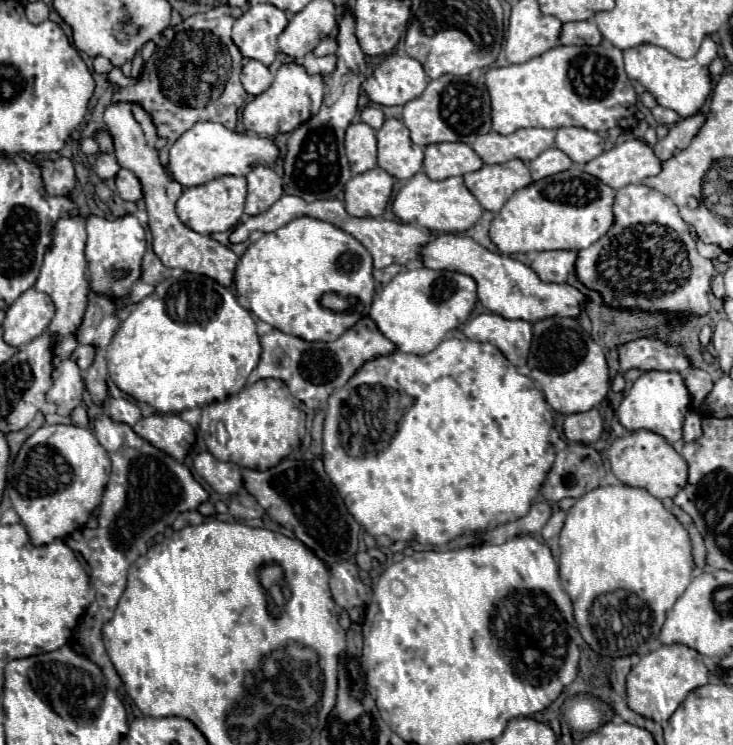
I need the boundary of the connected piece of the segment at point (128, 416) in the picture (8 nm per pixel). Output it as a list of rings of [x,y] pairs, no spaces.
[[[109,398],[107,400],[107,414],[115,422],[125,422],[129,426],[135,426],[135,422],[141,418],[139,406],[125,400],[125,398]]]

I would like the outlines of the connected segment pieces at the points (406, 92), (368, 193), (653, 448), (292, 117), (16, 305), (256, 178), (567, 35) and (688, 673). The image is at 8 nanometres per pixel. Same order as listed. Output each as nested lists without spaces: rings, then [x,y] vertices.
[[[387,54],[365,82],[365,94],[381,106],[403,106],[423,94],[429,78],[411,56]]]
[[[379,166],[355,174],[343,188],[345,210],[351,216],[381,216],[393,192],[393,176]]]
[[[635,430],[627,436],[617,438],[609,448],[611,472],[627,486],[637,486],[649,490],[655,498],[675,498],[675,494],[687,482],[687,462],[673,450],[673,446],[659,434],[649,430]]]
[[[295,62],[283,64],[277,70],[277,76],[273,84],[259,96],[255,96],[245,108],[243,108],[243,126],[247,132],[259,134],[259,136],[275,136],[279,132],[293,132],[301,122],[307,122],[311,112],[311,96],[317,94],[317,102],[321,104],[325,92],[323,76],[311,76],[307,70]]]
[[[29,288],[23,292],[9,308],[3,322],[3,338],[11,346],[23,346],[37,338],[37,334],[43,334],[55,314],[53,300],[37,292],[35,288]]]
[[[259,164],[245,178],[249,182],[249,192],[247,192],[247,202],[245,202],[247,216],[265,212],[283,194],[281,176],[277,176],[269,166]]]
[[[581,20],[581,22],[565,22],[563,28],[561,28],[559,40],[561,40],[561,44],[597,46],[597,44],[601,44],[603,36],[601,36],[601,32],[599,32],[595,22]]]
[[[685,644],[661,646],[639,660],[637,666],[627,674],[627,704],[633,712],[657,722],[657,712],[661,720],[667,720],[677,706],[687,698],[691,690],[709,682],[709,670],[703,664],[703,656]]]

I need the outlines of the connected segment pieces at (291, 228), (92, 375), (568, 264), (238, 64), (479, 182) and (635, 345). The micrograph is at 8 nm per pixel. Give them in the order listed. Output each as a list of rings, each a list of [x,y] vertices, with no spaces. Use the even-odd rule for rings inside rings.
[[[303,216],[251,242],[235,270],[235,288],[259,320],[303,340],[333,342],[369,314],[375,294],[373,260],[351,234]]]
[[[95,358],[91,368],[85,372],[85,386],[95,404],[103,404],[107,398],[107,366],[105,360]]]
[[[551,250],[551,252],[539,252],[533,260],[531,268],[543,282],[555,282],[563,284],[567,276],[573,272],[577,254],[571,250]]]
[[[221,4],[203,14],[193,14],[179,24],[179,34],[169,28],[159,40],[151,60],[145,66],[141,82],[125,78],[119,68],[109,70],[109,84],[121,86],[121,92],[113,94],[111,102],[133,102],[139,104],[153,120],[157,134],[167,139],[165,148],[159,153],[161,164],[168,164],[168,153],[185,130],[197,120],[215,120],[225,128],[233,130],[237,124],[237,110],[243,106],[247,92],[239,82],[243,68],[243,56],[231,40],[231,28],[243,12],[229,4]],[[207,80],[207,84],[201,84]],[[209,90],[209,96],[205,94]],[[201,104],[201,106],[193,106]]]
[[[509,160],[505,164],[483,164],[481,170],[465,174],[465,186],[485,210],[497,212],[515,190],[529,186],[531,174],[525,162]]]
[[[637,338],[619,346],[621,370],[669,370],[683,372],[691,364],[679,346],[661,342],[659,338]]]

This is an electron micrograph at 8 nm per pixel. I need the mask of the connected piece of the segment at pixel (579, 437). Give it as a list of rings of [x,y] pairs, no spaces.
[[[593,408],[587,412],[577,412],[565,416],[565,436],[571,442],[583,442],[583,444],[593,444],[599,440],[603,432],[603,420],[601,414]]]

